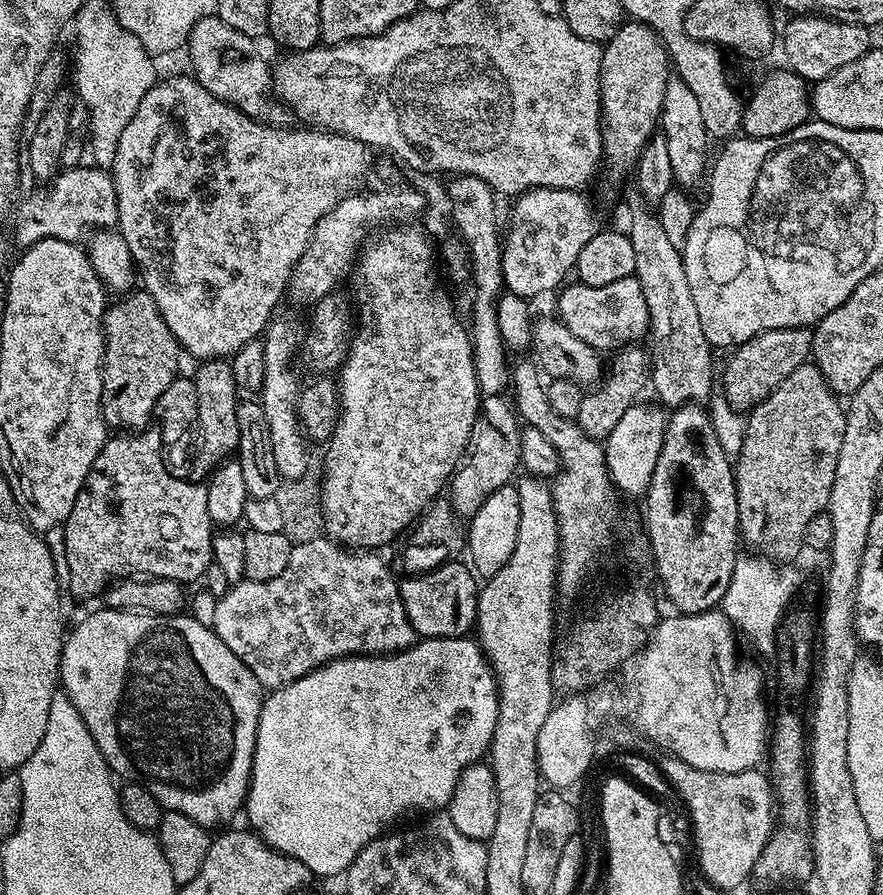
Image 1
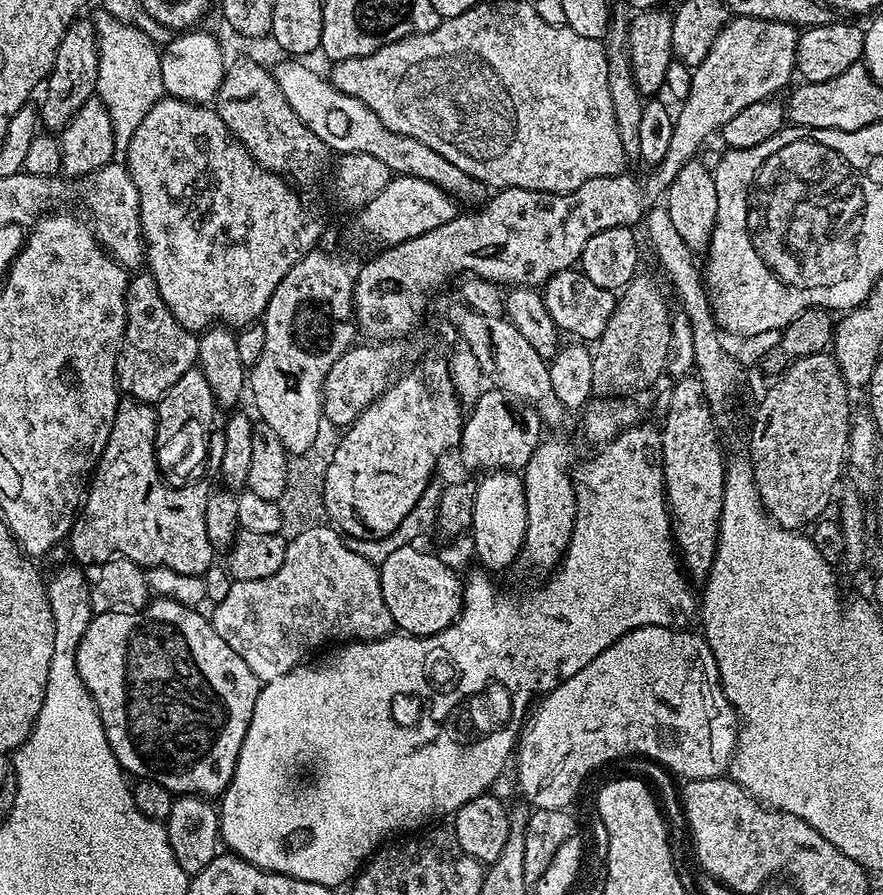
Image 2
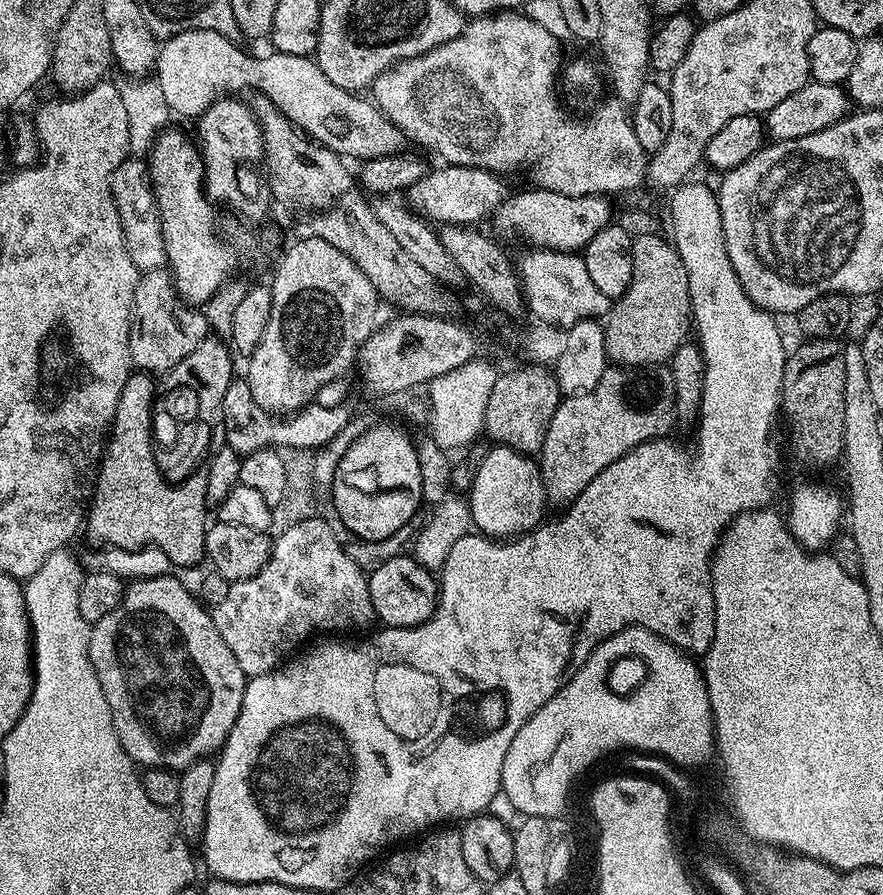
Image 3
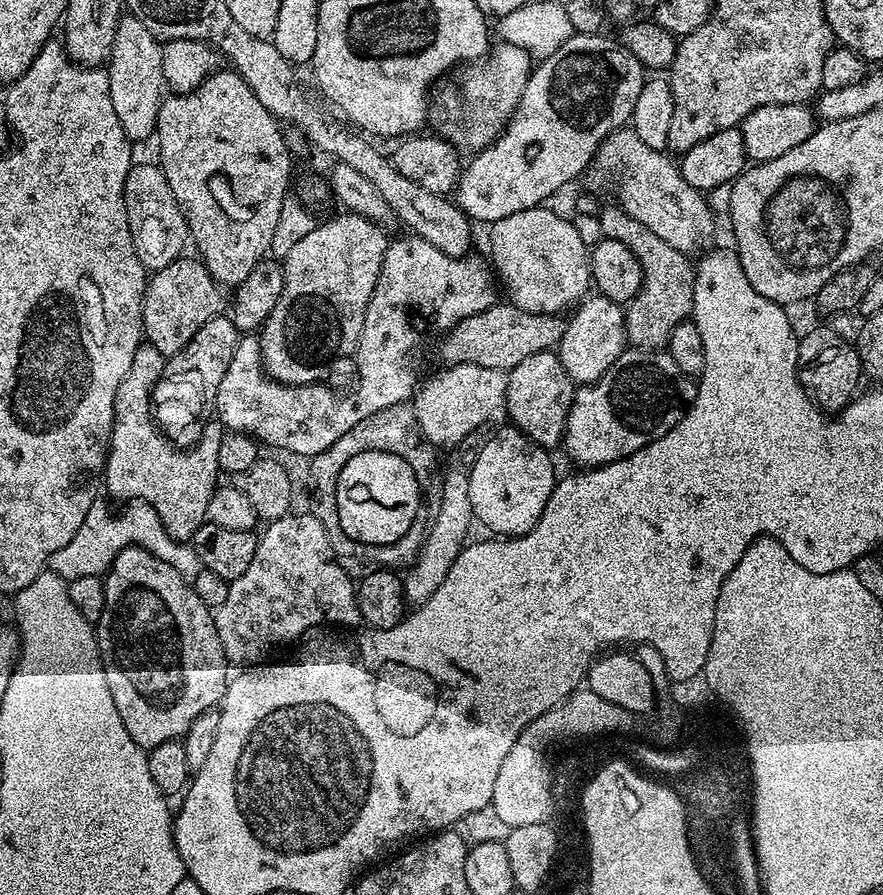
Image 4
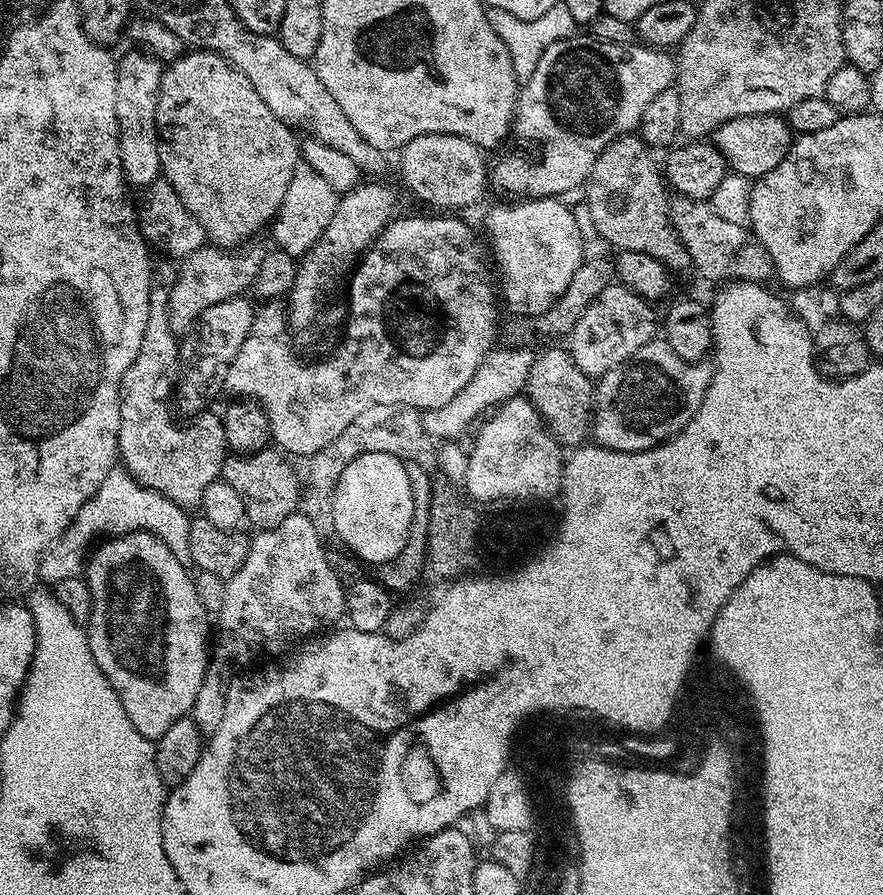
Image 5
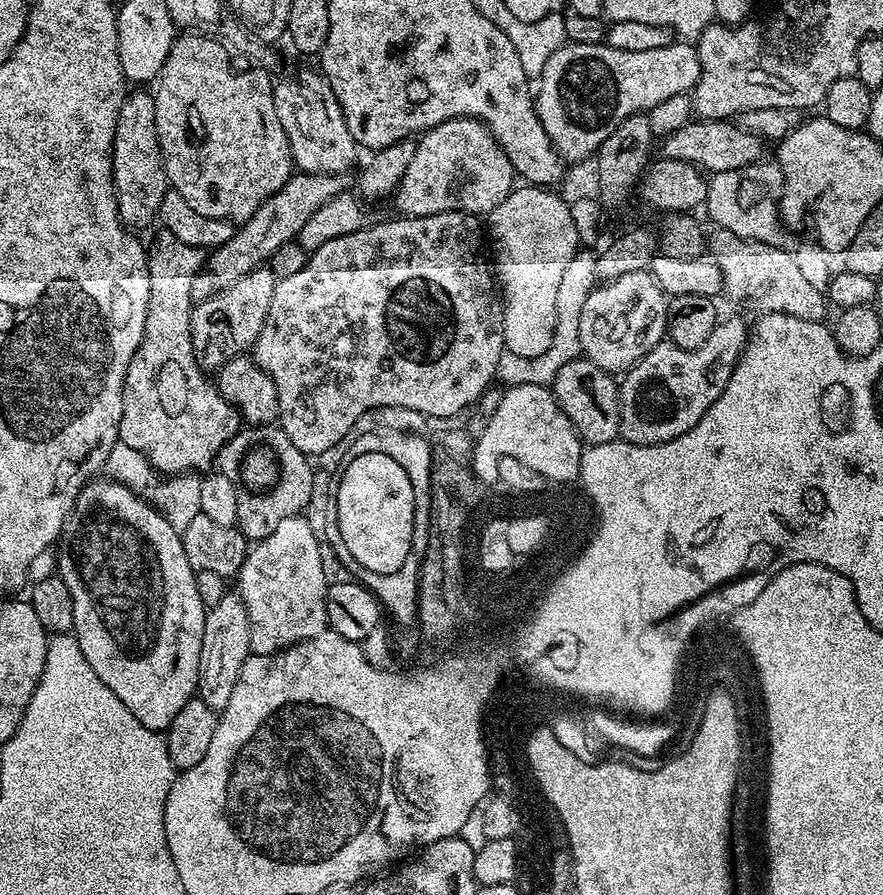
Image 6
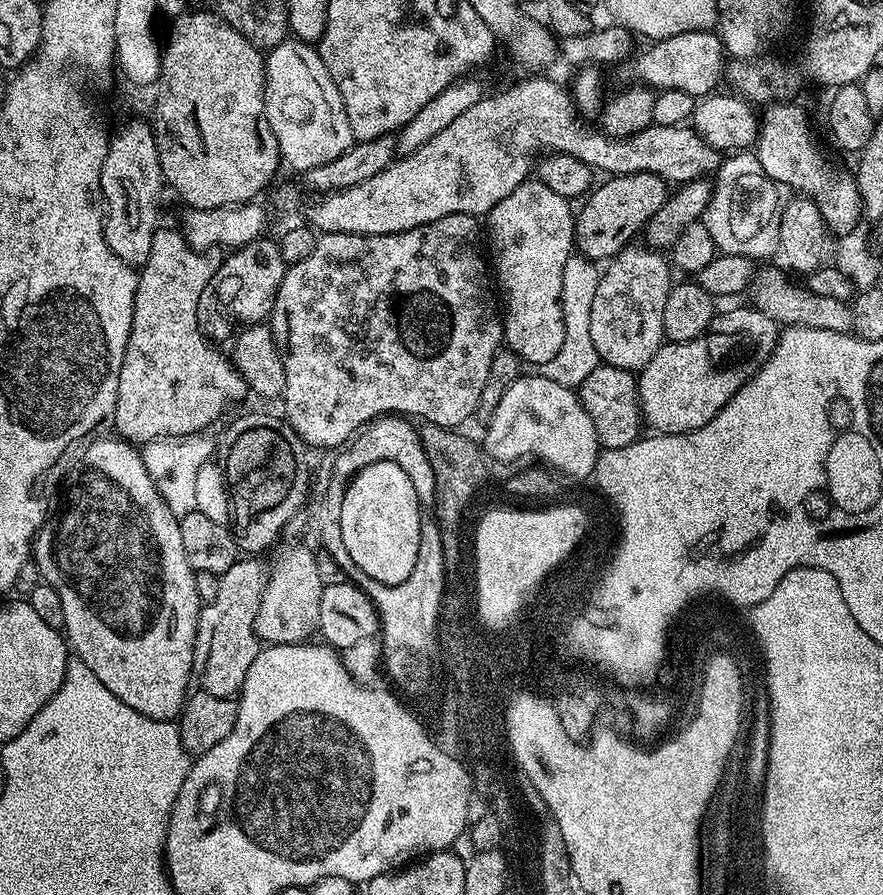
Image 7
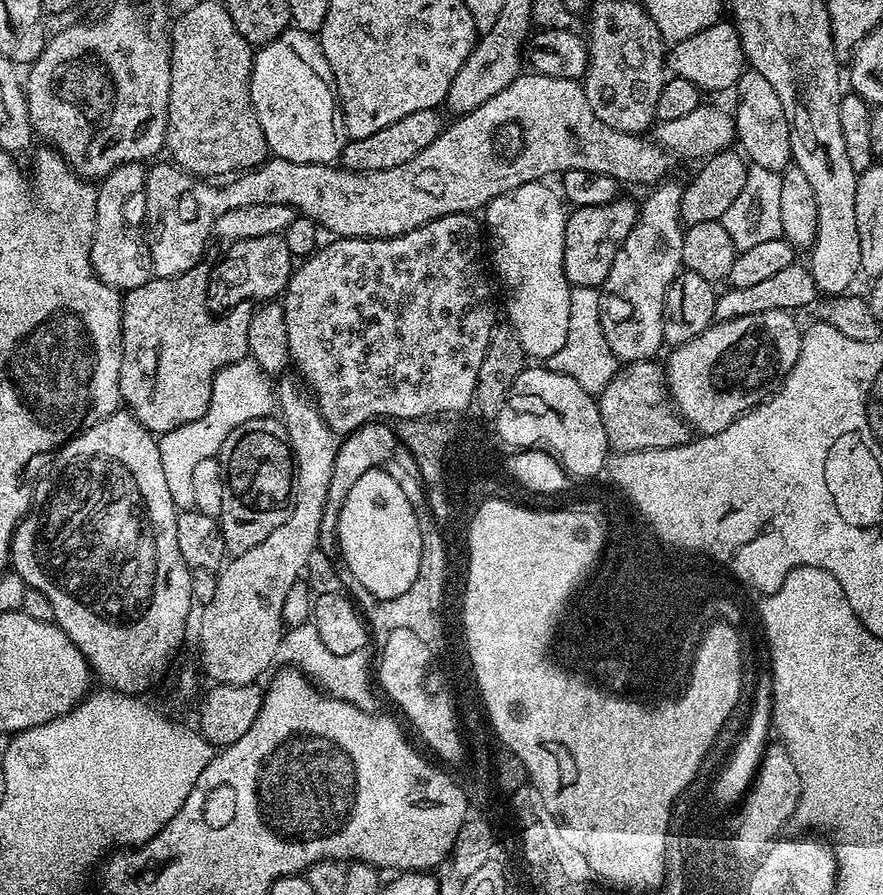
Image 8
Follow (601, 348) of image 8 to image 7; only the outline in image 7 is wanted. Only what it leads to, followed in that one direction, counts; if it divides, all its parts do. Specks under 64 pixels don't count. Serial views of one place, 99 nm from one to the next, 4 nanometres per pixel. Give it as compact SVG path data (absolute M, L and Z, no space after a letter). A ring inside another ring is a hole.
M579 254L569 256L562 272L562 314L563 344L554 358L535 367L535 375L556 381L558 385L577 389L586 380L587 375L600 363L594 342L590 337L590 309L593 306L595 291L600 281L599 267L591 260Z

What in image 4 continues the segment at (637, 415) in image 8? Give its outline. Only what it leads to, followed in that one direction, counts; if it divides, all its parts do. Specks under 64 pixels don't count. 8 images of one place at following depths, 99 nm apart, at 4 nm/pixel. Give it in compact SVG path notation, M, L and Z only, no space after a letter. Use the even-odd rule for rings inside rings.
M549 350L530 354L507 373L503 407L508 410L511 427L530 437L535 444L552 450L564 436L564 423L572 405L574 381L562 366L559 355Z

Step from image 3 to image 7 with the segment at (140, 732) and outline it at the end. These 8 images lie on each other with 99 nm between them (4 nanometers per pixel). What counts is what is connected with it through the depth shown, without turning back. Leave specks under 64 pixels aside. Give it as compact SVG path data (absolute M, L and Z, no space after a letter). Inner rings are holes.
M123 438L115 439L93 439L91 441L93 444L85 450L84 457L80 460L80 473L68 484L68 493L64 496L65 508L61 512L54 513L55 511L53 511L45 519L40 531L36 533L36 538L32 542L34 562L40 567L41 581L54 586L54 590L58 590L58 598L62 598L62 614L64 615L62 632L75 659L86 662L86 666L90 666L90 670L94 670L94 674L98 674L98 682L102 682L102 686L106 686L106 690L110 690L110 694L114 694L114 698L126 702L126 706L130 706L130 710L138 710L138 714L142 714L146 718L175 721L184 708L185 700L190 695L188 683L193 683L194 680L192 663L196 649L196 627L202 607L200 592L196 589L198 576L193 572L190 562L186 562L186 550L182 550L182 530L179 519L168 509L162 494L158 494L140 457L141 449Z

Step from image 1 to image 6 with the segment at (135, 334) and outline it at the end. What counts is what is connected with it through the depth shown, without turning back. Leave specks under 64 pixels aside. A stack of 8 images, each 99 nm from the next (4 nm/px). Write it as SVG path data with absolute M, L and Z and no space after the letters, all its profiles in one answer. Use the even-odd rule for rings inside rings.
M313 172L294 174L284 183L282 190L270 194L270 198L266 198L266 202L262 202L262 206L258 206L258 210L254 210L251 218L243 221L233 231L229 240L211 249L210 255L206 260L206 272L209 272L217 280L217 285L227 286L238 282L238 278L250 274L254 269L267 265L268 259L272 257L274 250L278 250L278 246L286 246L297 239L300 229L316 210L326 205L326 202L330 202L335 196L347 193L353 187L353 184L353 177L348 174L343 176L327 176L326 174L315 176Z

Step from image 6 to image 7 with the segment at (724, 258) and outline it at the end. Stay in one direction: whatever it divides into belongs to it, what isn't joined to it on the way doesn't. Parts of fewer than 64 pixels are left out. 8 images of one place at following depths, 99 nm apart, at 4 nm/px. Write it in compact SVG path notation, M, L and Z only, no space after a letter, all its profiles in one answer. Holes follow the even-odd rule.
M764 268L755 273L750 281L751 307L766 314L780 326L802 326L814 330L834 330L852 332L852 306L849 301L838 298L825 298L823 294L814 294L803 283L795 284L784 268Z

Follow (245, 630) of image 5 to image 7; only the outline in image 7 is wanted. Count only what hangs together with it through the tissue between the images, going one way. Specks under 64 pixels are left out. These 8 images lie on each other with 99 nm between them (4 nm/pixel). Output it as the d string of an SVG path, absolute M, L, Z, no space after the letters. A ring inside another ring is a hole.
M296 546L284 551L276 560L274 568L270 568L262 594L262 602L258 606L256 634L265 645L269 644L302 644L309 639L311 632L320 627L318 622L318 606L322 606L321 592L324 589L324 578L320 574L315 556L306 548Z

